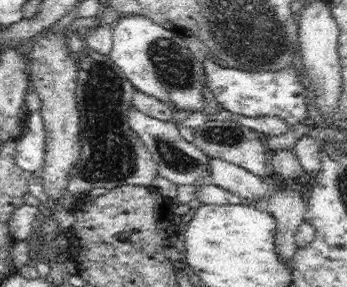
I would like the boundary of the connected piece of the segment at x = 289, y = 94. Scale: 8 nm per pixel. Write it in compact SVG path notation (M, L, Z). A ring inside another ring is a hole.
M207 58L203 62L207 86L212 91L216 101L228 111L246 117L264 117L274 115L286 120L288 126L306 119L306 103L304 80L298 77L294 66L286 66L278 71L250 72L241 68L222 67Z

